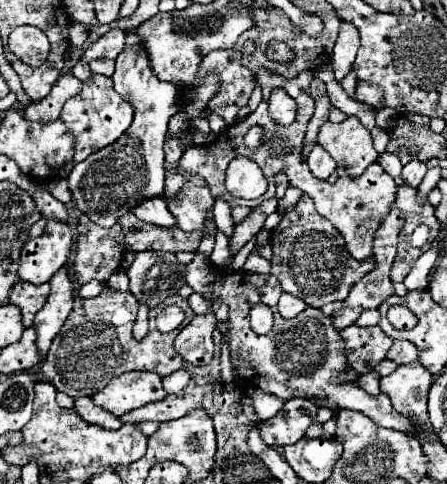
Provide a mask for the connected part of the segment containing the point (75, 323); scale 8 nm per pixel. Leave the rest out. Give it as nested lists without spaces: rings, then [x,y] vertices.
[[[105,287],[103,293],[99,293],[99,297],[95,299],[83,299],[77,295],[73,311],[69,313],[65,325],[53,339],[47,357],[43,359],[41,371],[45,375],[45,381],[53,383],[57,391],[67,393],[69,397],[85,397],[85,395],[91,397],[93,393],[103,389],[103,385],[109,383],[113,377],[127,373],[127,371],[153,371],[165,377],[177,369],[187,369],[191,377],[199,377],[199,375],[201,377],[219,377],[221,341],[215,343],[215,355],[209,365],[205,367],[187,365],[183,357],[173,353],[173,333],[179,333],[181,329],[175,329],[171,333],[159,333],[159,329],[155,327],[155,317],[165,305],[179,305],[187,313],[187,319],[181,325],[181,329],[191,321],[191,317],[195,317],[187,299],[175,293],[163,305],[157,305],[151,309],[151,331],[143,341],[137,341],[131,337],[131,329],[137,317],[137,301],[131,293]]]

